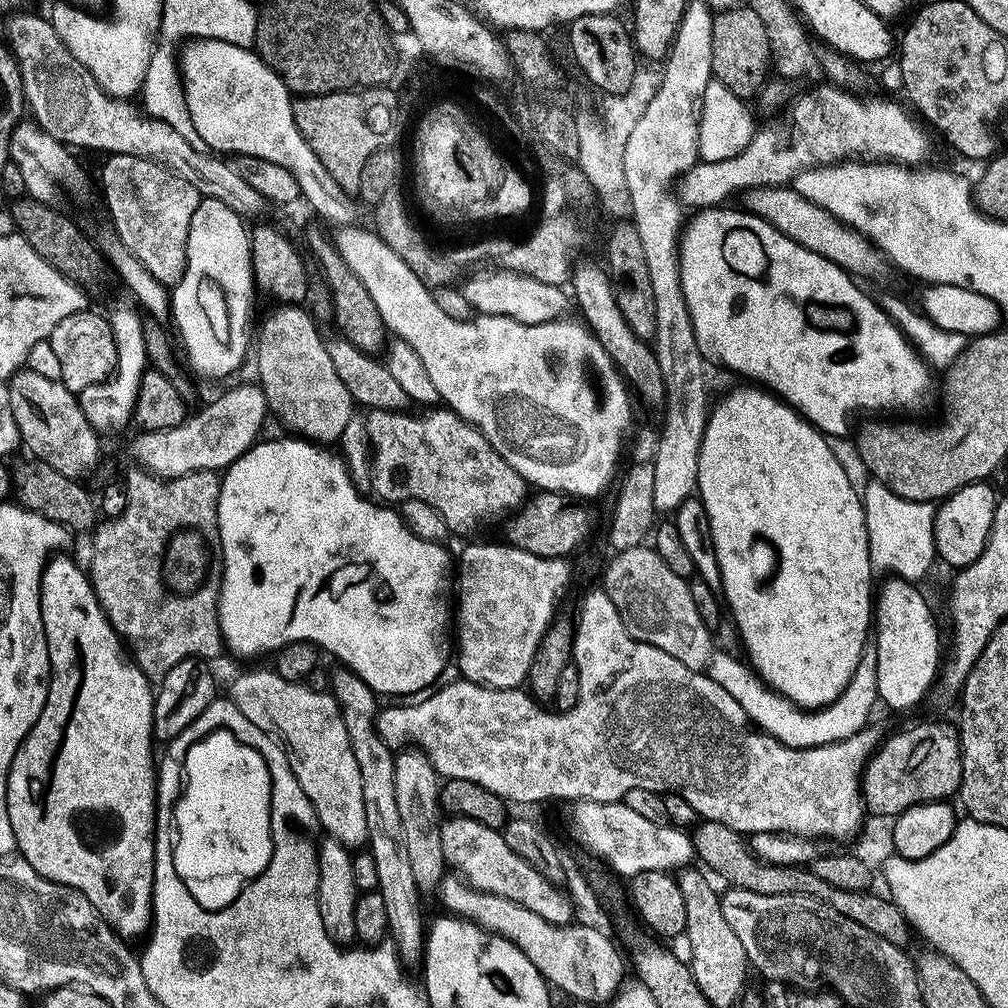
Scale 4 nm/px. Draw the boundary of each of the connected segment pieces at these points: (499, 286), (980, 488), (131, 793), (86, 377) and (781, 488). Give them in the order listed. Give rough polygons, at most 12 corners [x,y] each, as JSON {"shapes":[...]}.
{"shapes":[[[503,270],[469,275],[469,309],[523,324],[569,314],[563,287]],[[987,483],[936,509],[936,550],[955,570],[982,558],[998,495]],[[84,572],[8,775],[19,855],[119,936],[156,894],[154,685]],[[85,310],[50,337],[60,383],[108,381],[122,355],[109,321]],[[779,396],[711,409],[698,496],[746,660],[805,710],[874,628],[864,501]]]}

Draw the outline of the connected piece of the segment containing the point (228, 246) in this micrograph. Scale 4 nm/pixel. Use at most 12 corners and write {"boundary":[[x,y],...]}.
{"boundary":[[201,199],[171,289],[187,367],[224,380],[254,344],[245,217]]}

